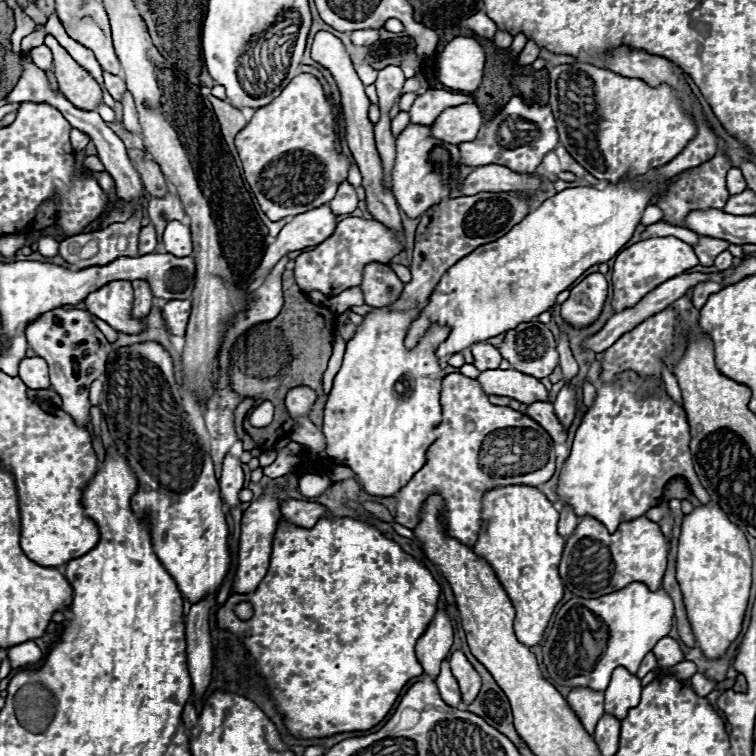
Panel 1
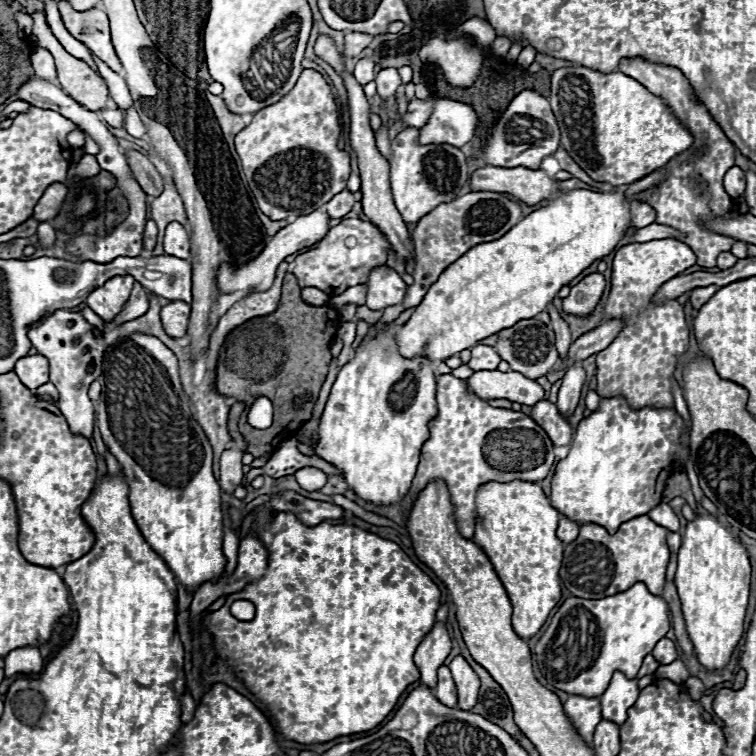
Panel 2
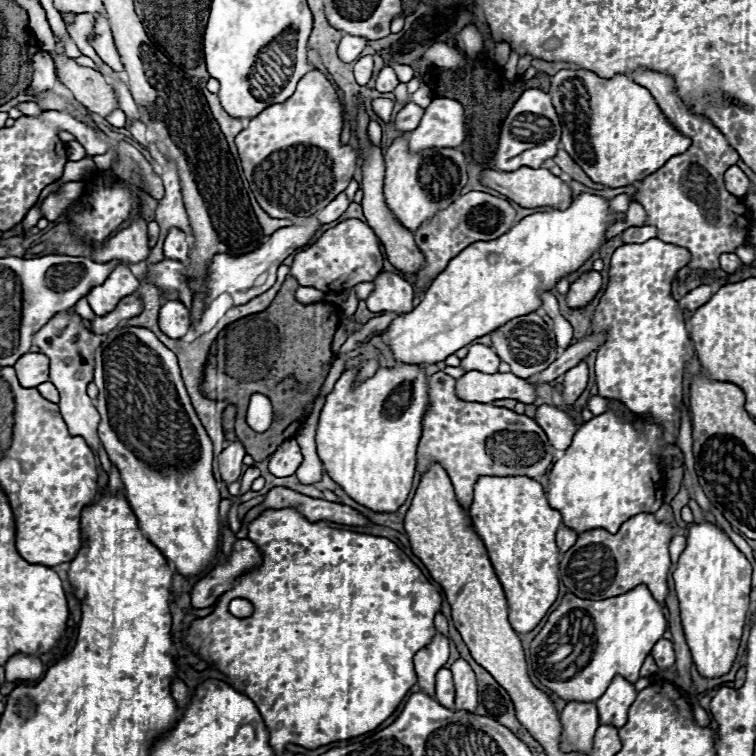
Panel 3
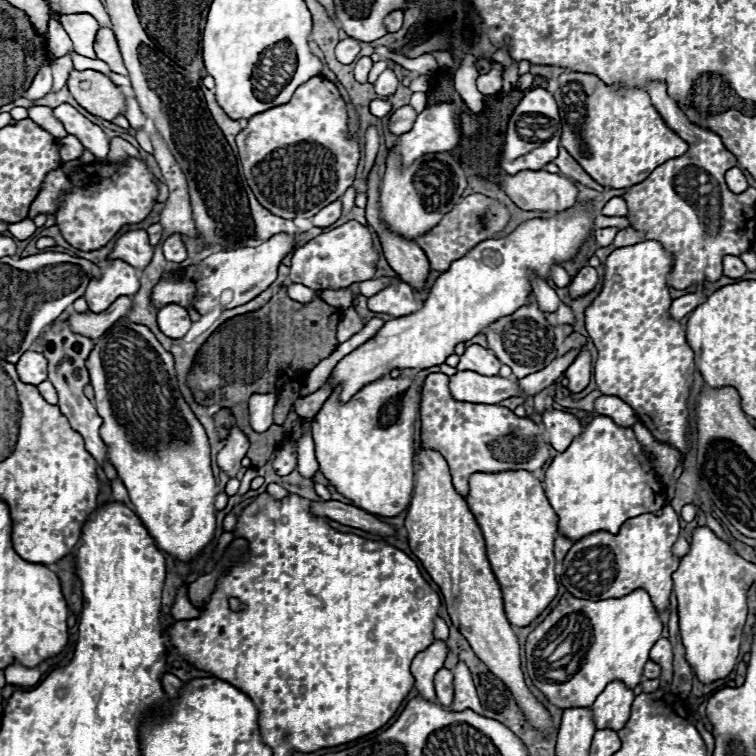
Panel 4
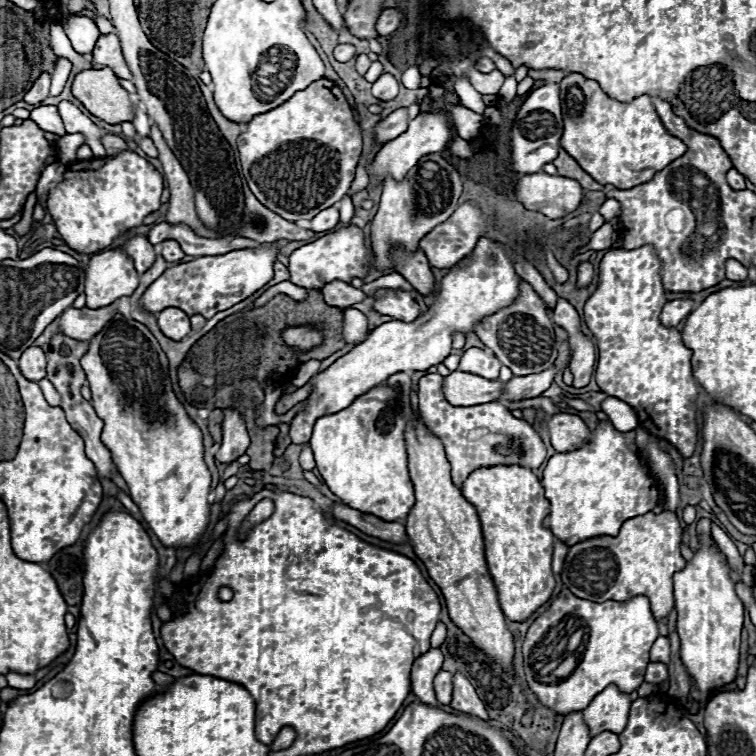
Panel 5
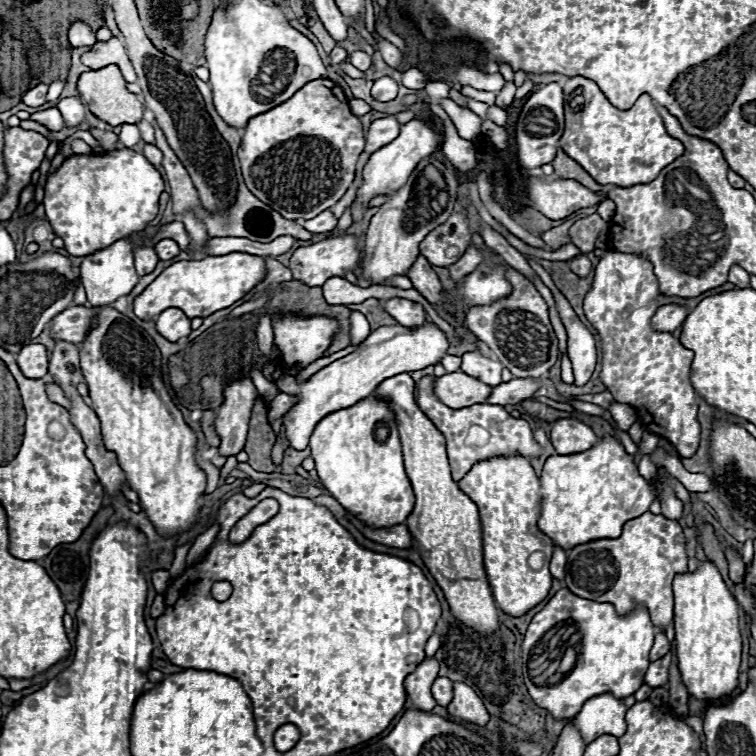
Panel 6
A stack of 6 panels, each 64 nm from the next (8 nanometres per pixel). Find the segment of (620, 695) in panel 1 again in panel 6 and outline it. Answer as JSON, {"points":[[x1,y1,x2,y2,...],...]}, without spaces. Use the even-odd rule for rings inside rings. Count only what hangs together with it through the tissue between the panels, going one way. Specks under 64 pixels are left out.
{"points":[[612,692,598,694,590,698,576,716,576,726,586,744,596,740,600,732,612,732,612,736,622,736,626,732,626,704]]}

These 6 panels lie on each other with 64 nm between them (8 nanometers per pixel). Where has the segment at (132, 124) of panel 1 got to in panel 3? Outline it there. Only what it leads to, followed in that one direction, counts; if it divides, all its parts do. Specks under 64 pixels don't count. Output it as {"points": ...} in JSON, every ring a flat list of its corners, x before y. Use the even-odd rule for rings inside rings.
{"points":[[140,120,128,122,128,130,130,130,130,134,132,134,140,144,148,146,148,142,146,142,146,126,144,126]]}

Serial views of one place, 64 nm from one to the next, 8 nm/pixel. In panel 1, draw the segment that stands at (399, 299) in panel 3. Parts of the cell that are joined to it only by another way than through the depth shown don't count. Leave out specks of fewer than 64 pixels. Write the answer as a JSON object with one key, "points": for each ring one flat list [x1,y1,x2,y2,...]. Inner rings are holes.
{"points":[[372,262,372,264,364,266,360,290,362,290,364,302,368,306,380,308,380,306,388,306,390,302,394,302,394,294,390,292,390,288,400,290,400,292,404,288,404,284,392,272,390,266,380,264,380,262]]}

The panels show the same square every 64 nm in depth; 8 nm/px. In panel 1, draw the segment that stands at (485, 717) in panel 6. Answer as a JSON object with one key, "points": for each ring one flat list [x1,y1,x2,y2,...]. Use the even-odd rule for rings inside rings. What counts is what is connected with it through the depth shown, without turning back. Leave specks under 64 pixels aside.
{"points":[[456,650,450,656,450,666,452,666,452,672,454,672,454,676,456,676,458,684,460,684,460,690,462,690,462,702,470,704,478,696,478,690,480,690,480,684,482,684,480,674,466,660,462,650]]}

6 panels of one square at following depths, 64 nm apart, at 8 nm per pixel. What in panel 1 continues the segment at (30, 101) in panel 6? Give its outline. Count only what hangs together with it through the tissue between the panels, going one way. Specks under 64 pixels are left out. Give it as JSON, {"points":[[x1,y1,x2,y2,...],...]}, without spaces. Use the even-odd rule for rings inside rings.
{"points":[[44,44,42,46,36,46,36,48,30,50,30,54,32,54,32,60,34,60,34,64,38,68,52,70,52,52,50,52,48,46,44,46]]}

